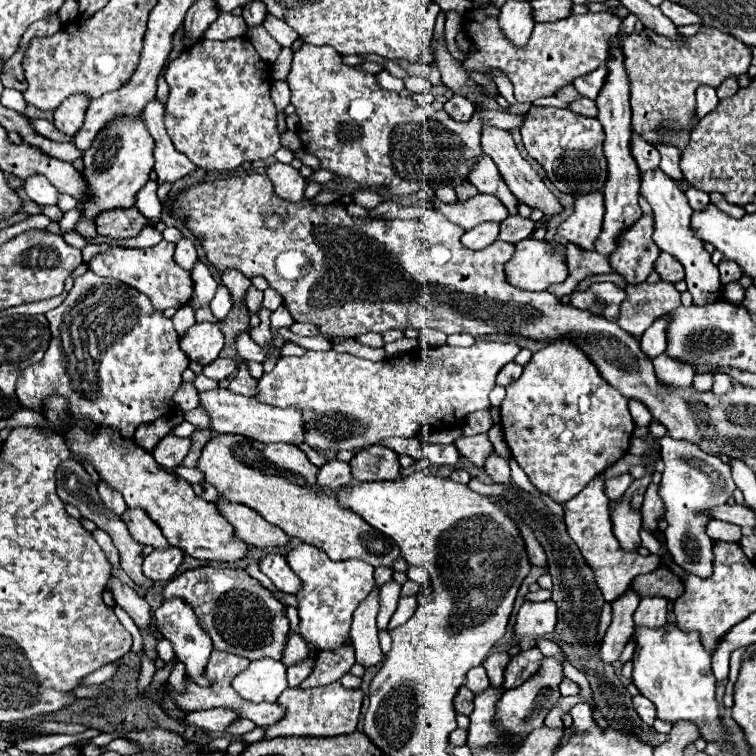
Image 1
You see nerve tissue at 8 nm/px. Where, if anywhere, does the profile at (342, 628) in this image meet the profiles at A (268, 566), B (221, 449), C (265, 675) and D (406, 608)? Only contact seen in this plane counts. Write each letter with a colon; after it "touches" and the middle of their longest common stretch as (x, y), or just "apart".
A: touches (295, 574)
B: touches (338, 560)
C: apart
D: apart

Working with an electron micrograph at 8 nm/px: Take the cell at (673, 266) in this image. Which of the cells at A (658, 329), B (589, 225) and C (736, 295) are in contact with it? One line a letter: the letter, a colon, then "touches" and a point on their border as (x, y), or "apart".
A: apart
B: apart
C: apart

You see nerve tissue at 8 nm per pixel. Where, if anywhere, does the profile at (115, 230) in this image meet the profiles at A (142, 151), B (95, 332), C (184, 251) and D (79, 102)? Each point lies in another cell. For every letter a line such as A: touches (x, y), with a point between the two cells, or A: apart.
A: touches (111, 209)
B: apart
C: apart
D: apart

